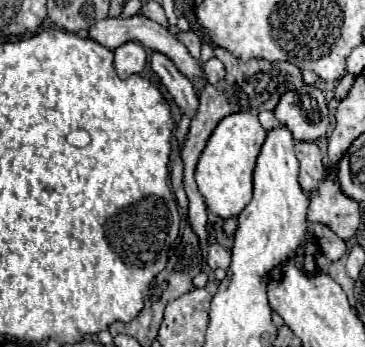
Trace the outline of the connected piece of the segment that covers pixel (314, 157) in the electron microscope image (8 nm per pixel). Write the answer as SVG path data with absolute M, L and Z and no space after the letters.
M298 142L294 146L294 152L300 160L298 182L304 192L312 192L318 186L318 182L324 178L322 152L314 142Z

